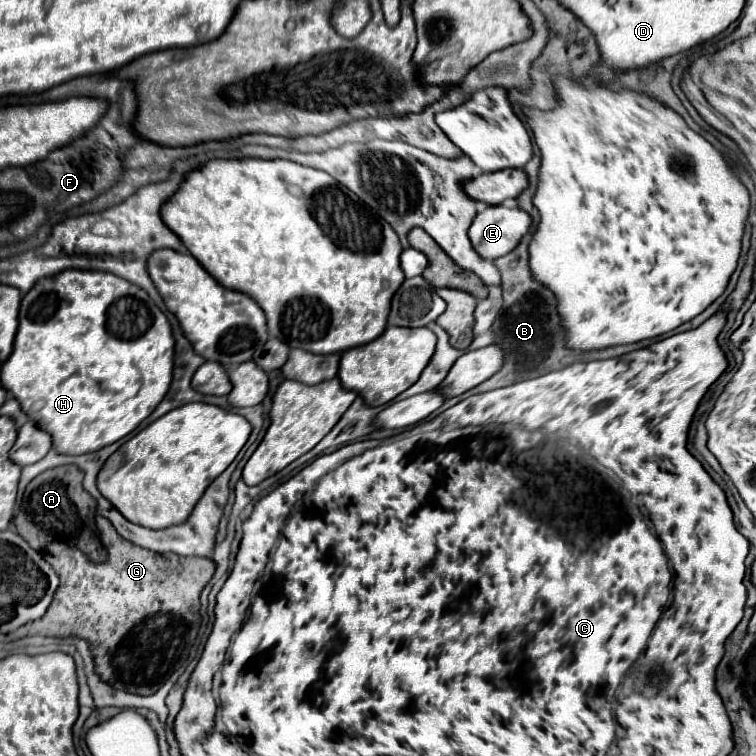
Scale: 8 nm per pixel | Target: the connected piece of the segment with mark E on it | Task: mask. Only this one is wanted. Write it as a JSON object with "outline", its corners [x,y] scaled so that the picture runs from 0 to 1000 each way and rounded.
{"outline":[[[648,271],[627,287],[619,313],[638,343],[653,345],[685,324],[701,292],[701,284],[683,271]]]}

